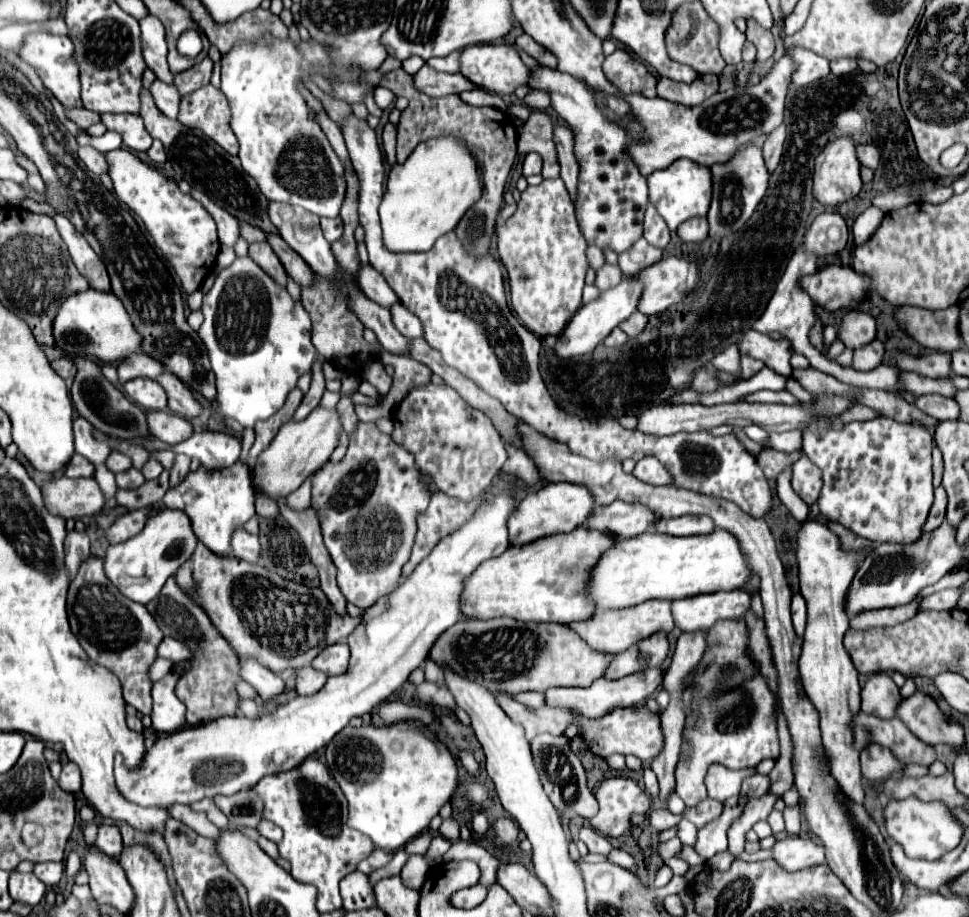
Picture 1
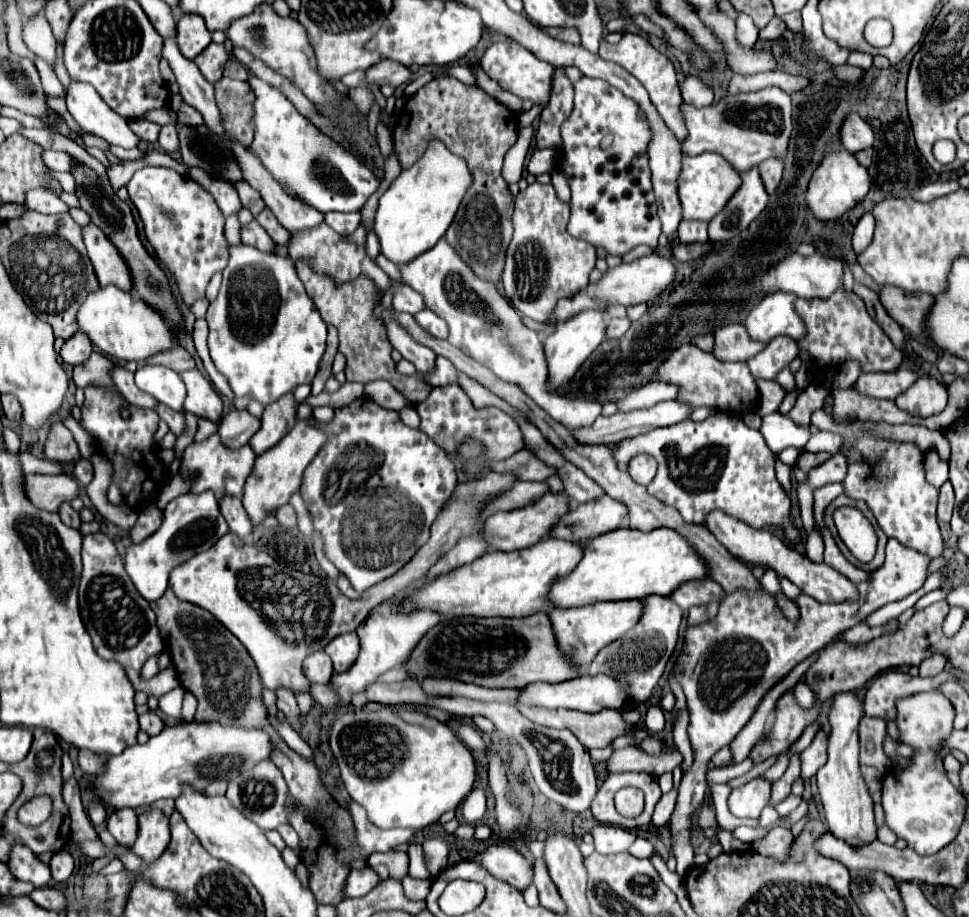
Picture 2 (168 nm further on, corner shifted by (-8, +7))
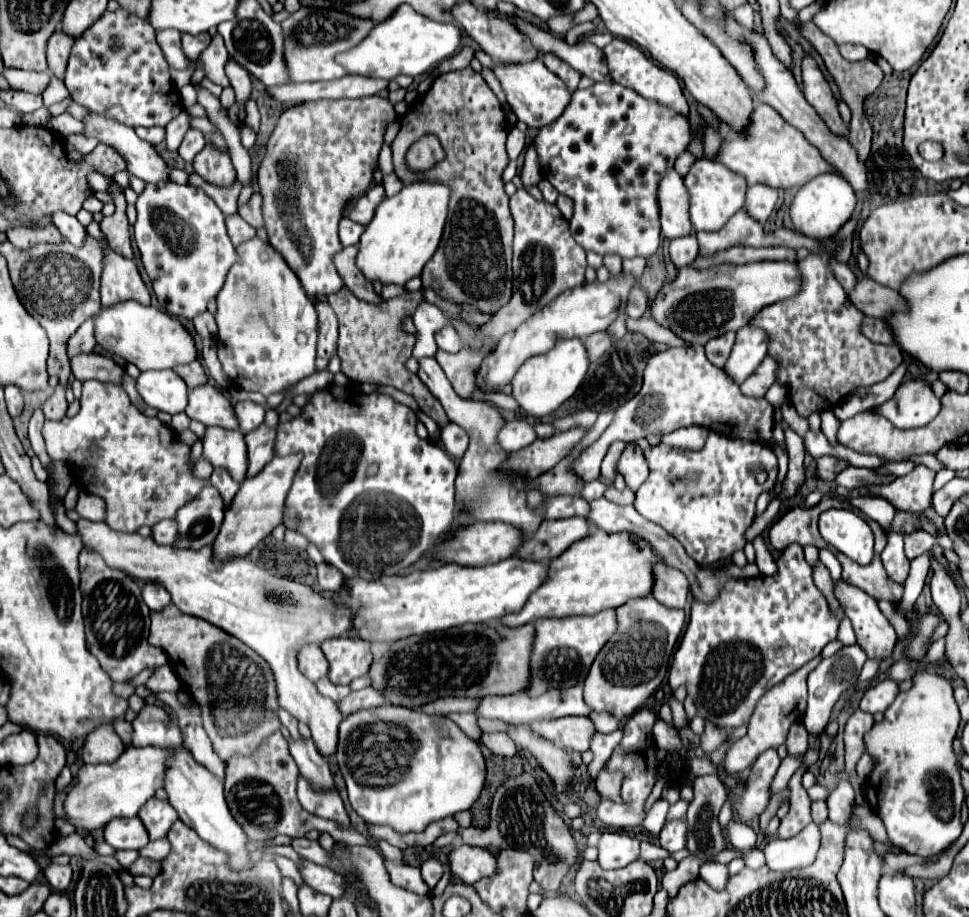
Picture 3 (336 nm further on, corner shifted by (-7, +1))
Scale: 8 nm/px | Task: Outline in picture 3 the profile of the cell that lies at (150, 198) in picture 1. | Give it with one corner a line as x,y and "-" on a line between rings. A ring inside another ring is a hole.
176,182
168,184
148,184
146,190
138,196
136,202
138,220
134,224
136,246
142,256
144,270
152,282
152,290
160,302
160,306
174,316
182,316
192,320
194,316
206,312
208,302
222,290
226,274
236,260
236,250
226,234
224,214
216,206
216,202
204,194
198,186
182,186

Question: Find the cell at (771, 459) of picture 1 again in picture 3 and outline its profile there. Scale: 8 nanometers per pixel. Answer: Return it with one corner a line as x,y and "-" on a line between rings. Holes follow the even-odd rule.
822,456
816,460
816,474
818,478
826,480
826,482
834,482
836,474
840,474
844,468
848,468
850,464
846,460
840,460
840,458
834,458
834,456

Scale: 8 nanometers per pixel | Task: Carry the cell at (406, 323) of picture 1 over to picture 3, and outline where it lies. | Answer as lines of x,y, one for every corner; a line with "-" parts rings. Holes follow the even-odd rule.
450,326
442,328
442,330
436,334
436,344
438,344
438,348
444,350
444,352
458,352
458,350
462,348
460,336
458,336
456,330
450,328

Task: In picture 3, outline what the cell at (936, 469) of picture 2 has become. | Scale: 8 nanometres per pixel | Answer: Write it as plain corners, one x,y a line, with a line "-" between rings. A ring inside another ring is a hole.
920,464
910,474
900,476
900,480
894,480
888,486
870,486
867,491
871,495
886,498
900,510
924,512
932,502
932,482
934,472

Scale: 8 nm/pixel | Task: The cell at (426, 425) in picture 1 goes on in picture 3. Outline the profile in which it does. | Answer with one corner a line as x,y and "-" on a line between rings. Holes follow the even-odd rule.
512,420
498,434
498,442
506,452
518,452
520,448
532,444
532,440
536,438
538,436
534,432
534,426
526,420

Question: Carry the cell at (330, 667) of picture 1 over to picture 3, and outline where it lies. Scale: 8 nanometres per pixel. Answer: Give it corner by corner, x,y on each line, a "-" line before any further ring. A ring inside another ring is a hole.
332,638
322,644
328,660
328,678
332,684
350,684
354,678
368,674
372,664
370,642
360,638

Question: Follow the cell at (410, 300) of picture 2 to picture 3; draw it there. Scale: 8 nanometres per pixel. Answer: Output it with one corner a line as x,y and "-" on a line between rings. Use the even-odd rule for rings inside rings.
422,302
414,316
414,326
416,326
416,346
414,346
414,358
420,359
424,356
434,356
436,354
436,342
434,334
442,326
452,326
452,320
448,320
442,310
430,302

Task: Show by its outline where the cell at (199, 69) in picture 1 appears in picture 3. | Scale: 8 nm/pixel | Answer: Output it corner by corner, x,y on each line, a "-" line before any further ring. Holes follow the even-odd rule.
216,34
212,38
210,46
202,52
200,58
202,58
202,66
204,66
204,70
206,70
206,74
212,82
216,82
224,88
231,86
228,76
224,72
224,66
228,62
228,50
226,50
224,40
222,40
220,34

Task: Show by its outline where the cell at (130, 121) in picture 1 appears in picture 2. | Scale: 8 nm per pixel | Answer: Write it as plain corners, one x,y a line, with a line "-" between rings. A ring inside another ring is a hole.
130,120
130,122
135,122
135,123
129,123
132,131
140,137
141,140
147,141
149,143
153,143
157,141
159,132
161,130
161,126
149,122
146,120

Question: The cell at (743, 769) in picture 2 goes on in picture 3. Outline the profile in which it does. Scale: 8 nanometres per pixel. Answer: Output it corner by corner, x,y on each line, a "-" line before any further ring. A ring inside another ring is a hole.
680,799
676,804
671,805
667,814
666,822
684,817
687,813
688,806
689,803
683,799

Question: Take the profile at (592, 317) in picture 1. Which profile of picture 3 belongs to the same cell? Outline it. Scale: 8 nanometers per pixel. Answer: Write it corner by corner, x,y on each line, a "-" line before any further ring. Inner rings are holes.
564,338
558,340
558,344
548,350
546,354
528,358
516,372
512,380
512,398
518,402
518,406
536,418
544,418
552,414
562,402
566,402
580,382
584,380
584,374
588,370
588,354
578,338

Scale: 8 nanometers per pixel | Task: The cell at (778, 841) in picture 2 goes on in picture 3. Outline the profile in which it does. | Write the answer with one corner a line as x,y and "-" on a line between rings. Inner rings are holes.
808,824
798,836
786,840
770,840
764,848
766,866
776,872
790,872
794,868
810,866
820,848
820,828

